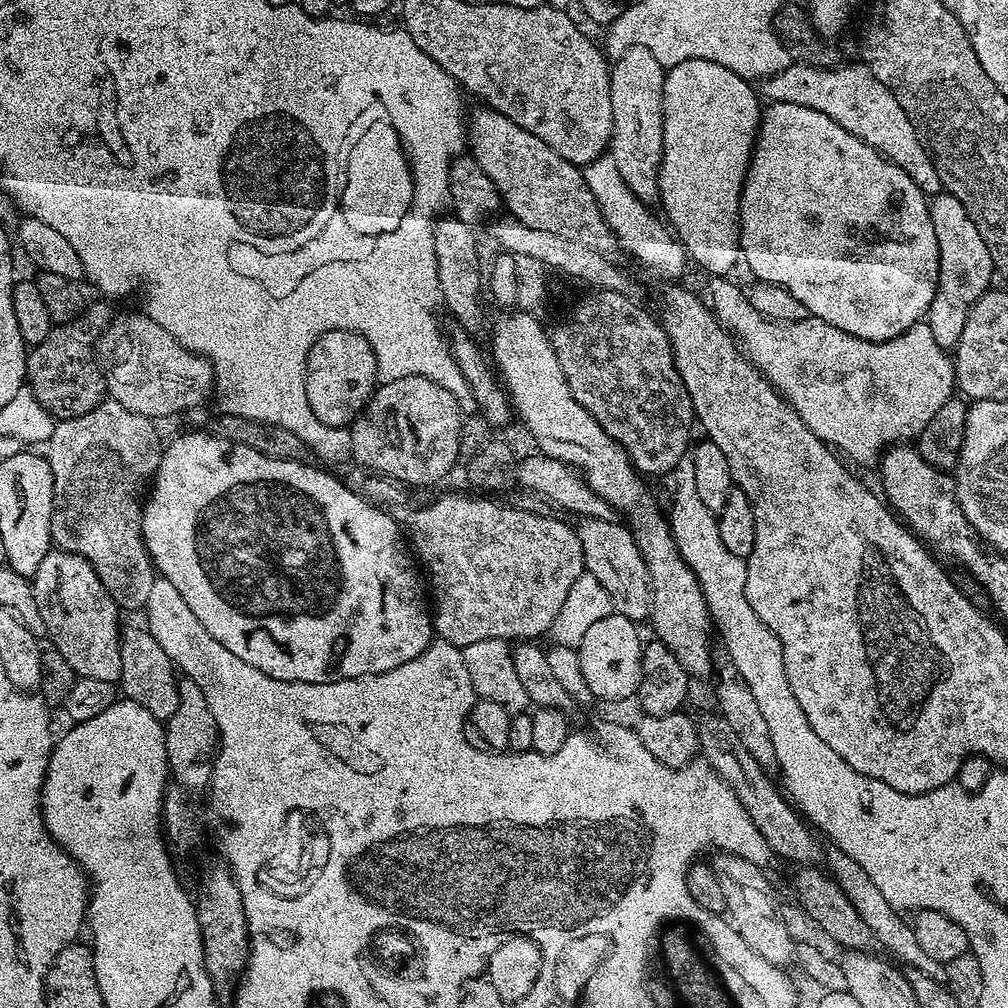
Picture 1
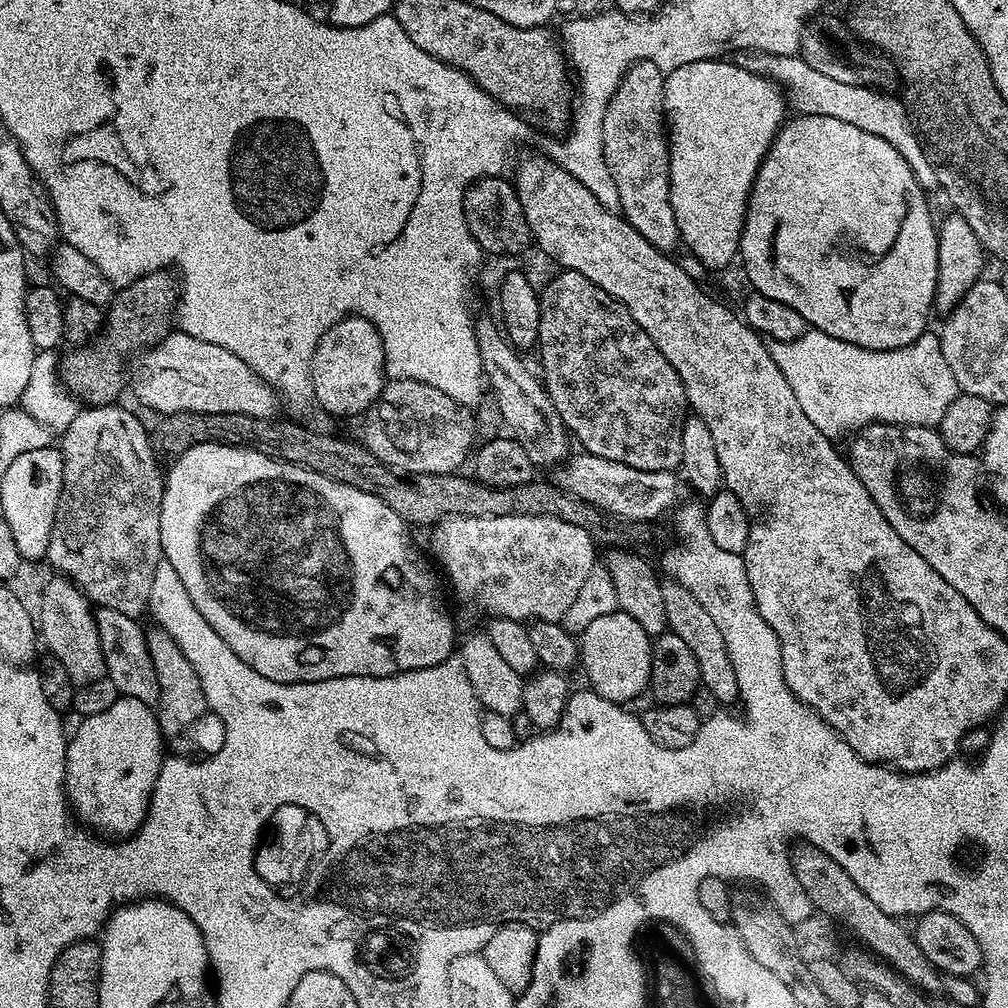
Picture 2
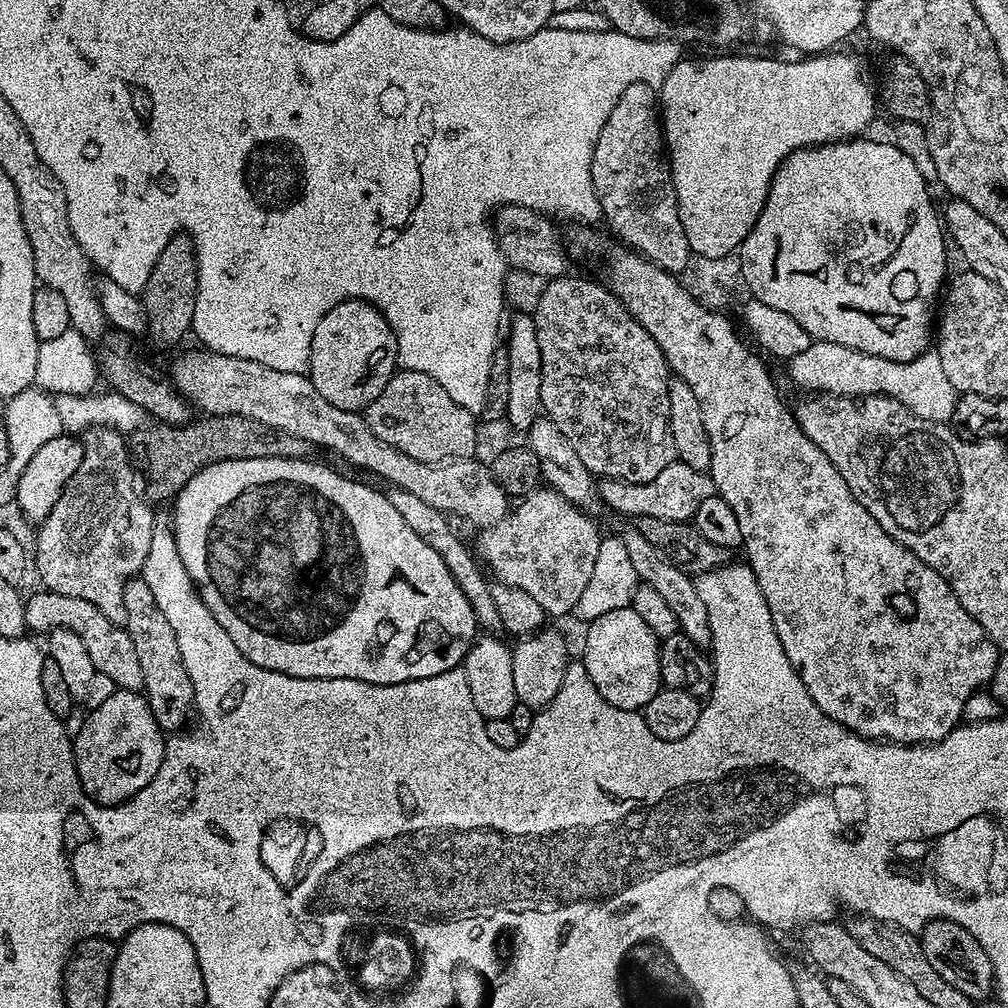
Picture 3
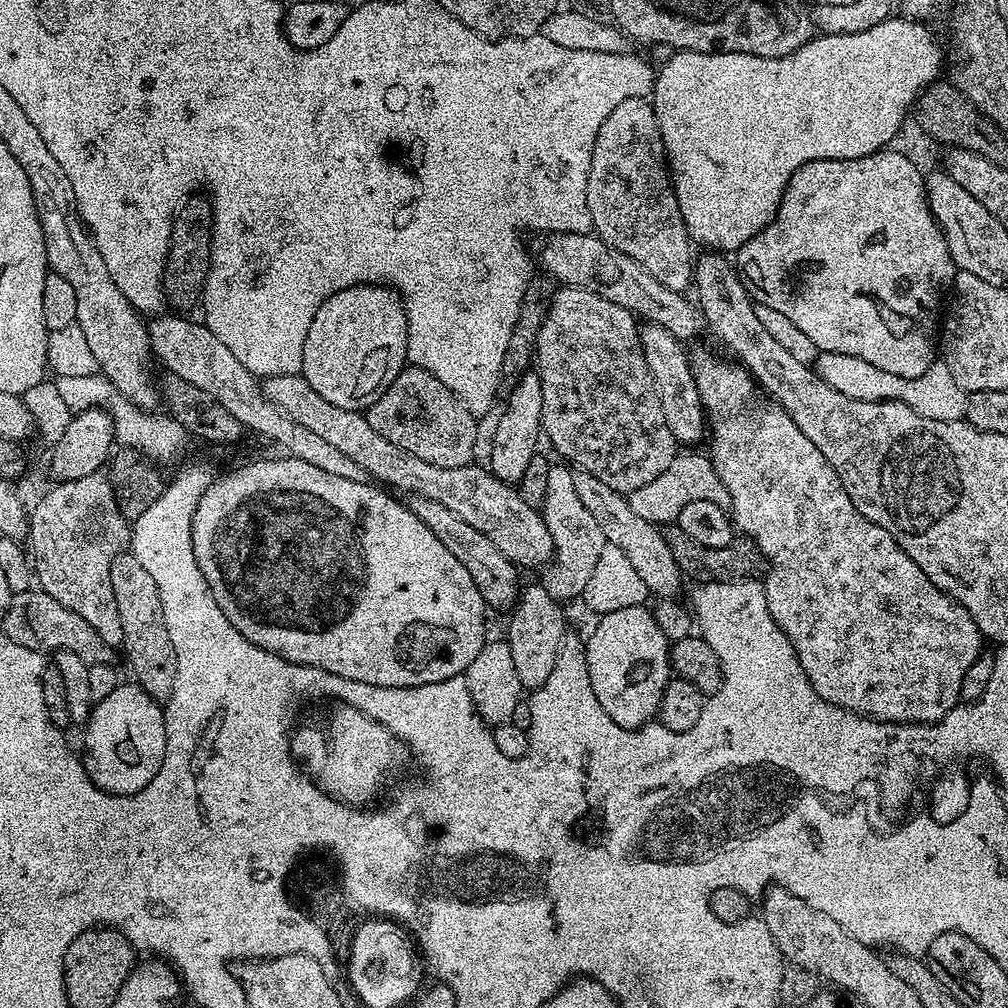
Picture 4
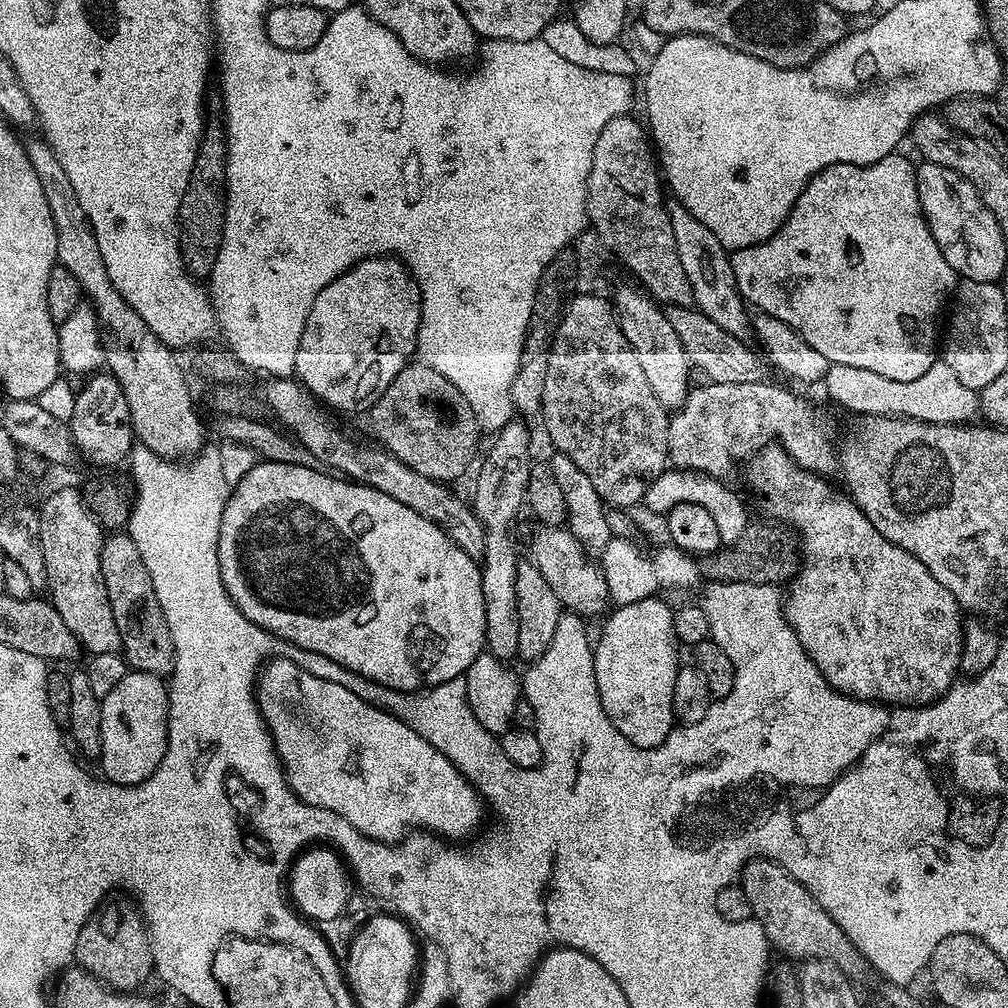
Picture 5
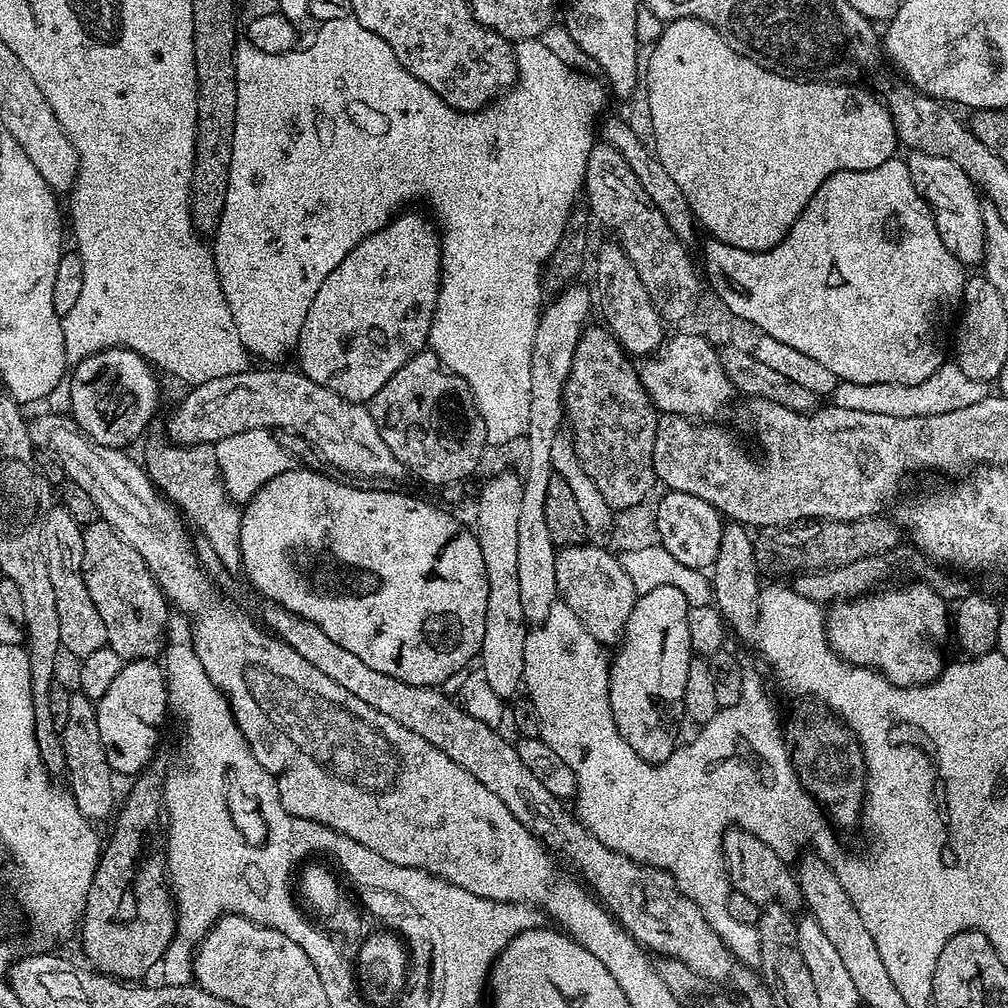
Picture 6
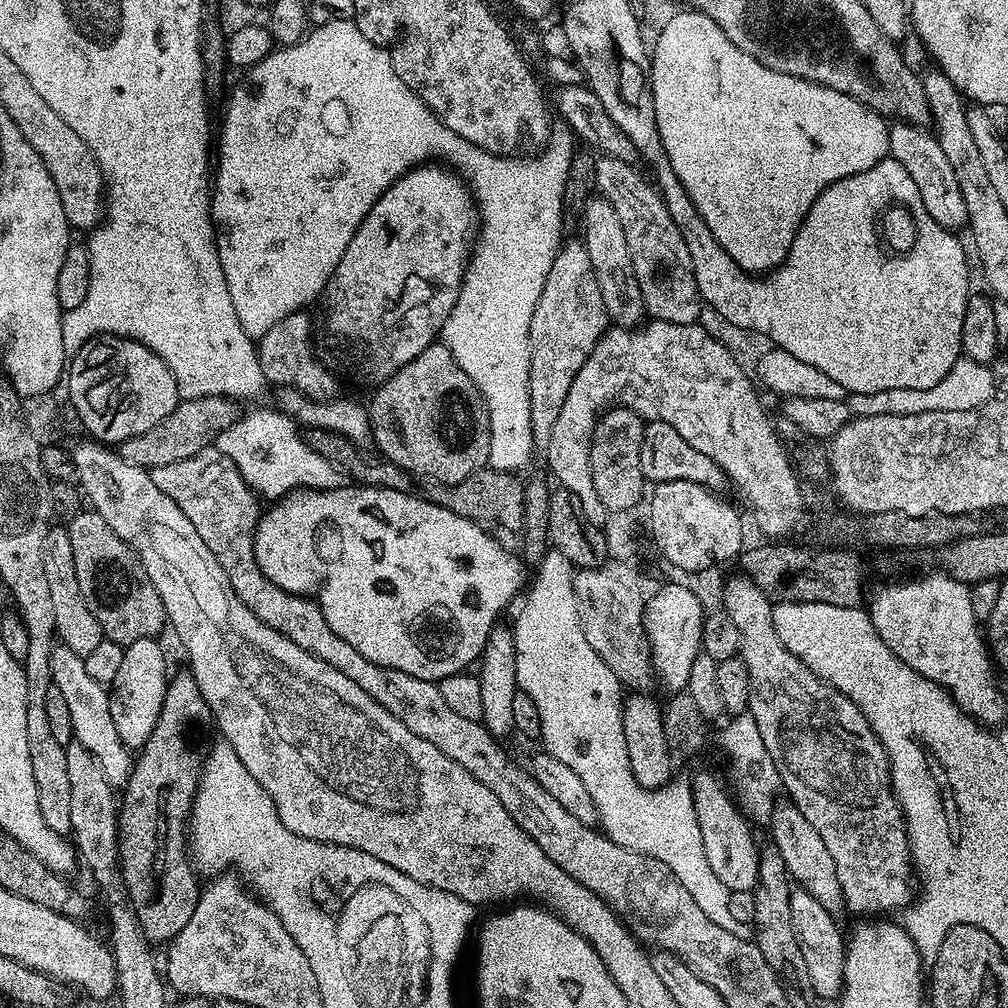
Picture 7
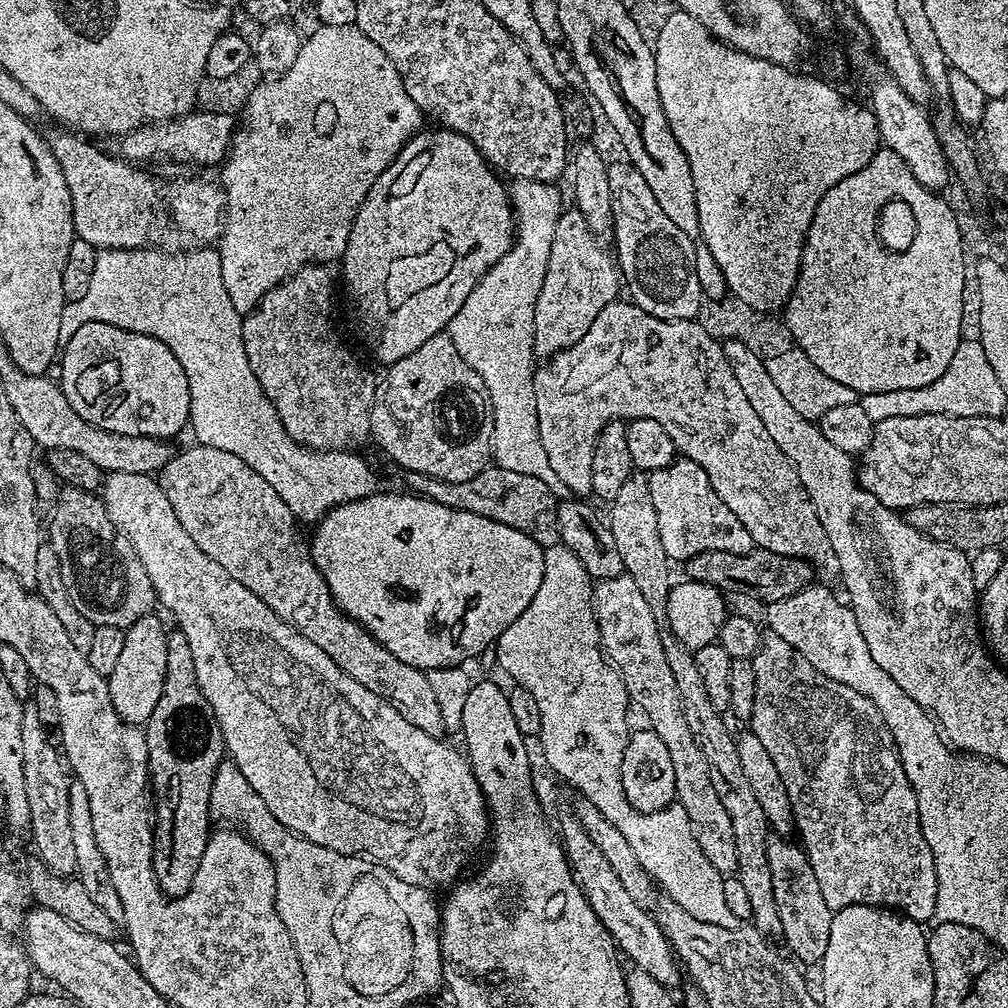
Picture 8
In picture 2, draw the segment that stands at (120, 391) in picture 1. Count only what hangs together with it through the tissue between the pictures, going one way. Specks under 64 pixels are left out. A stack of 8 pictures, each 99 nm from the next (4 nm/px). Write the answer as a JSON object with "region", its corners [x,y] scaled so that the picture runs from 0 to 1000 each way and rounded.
{"region":[[[172,327],[138,354],[139,366],[129,373],[129,389],[160,414],[178,409],[248,411],[269,417],[275,412],[276,393],[259,373],[252,371],[236,351],[228,351],[212,339],[200,339],[188,331]]]}

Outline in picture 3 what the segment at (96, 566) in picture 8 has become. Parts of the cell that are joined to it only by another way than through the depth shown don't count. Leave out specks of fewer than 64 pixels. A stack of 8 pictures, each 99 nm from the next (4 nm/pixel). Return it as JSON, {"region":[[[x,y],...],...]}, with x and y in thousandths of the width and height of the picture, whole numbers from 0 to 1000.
{"region":[[[132,573],[125,577],[121,595],[125,601],[125,613],[121,621],[129,629],[129,637],[133,637],[133,646],[141,660],[141,688],[147,693],[149,704],[160,722],[182,723],[188,717],[187,709],[189,711],[192,706],[192,681],[188,677],[188,669],[185,669],[185,657],[181,657],[173,624],[169,622],[169,617],[165,617],[161,605],[157,605],[157,596],[142,573]]]}

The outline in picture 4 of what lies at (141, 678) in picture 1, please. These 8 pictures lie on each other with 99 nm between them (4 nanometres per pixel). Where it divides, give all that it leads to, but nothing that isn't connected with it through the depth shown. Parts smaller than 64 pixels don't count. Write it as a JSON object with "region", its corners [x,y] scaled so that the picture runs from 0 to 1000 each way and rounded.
{"region":[[[42,585],[15,588],[10,597],[10,601],[2,608],[2,625],[18,641],[33,643],[35,647],[41,649],[55,649],[59,646],[77,649],[81,657],[88,659],[111,659],[113,645],[97,633],[93,627],[93,621],[89,621],[73,605],[65,605],[50,589]]]}

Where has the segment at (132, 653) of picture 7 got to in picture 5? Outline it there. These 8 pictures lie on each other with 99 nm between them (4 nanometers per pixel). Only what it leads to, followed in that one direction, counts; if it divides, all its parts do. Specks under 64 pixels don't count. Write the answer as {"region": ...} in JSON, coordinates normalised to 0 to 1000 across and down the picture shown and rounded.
{"region":[[[128,665],[99,695],[101,736],[97,757],[102,773],[117,779],[140,778],[161,756],[167,739],[167,680],[164,672]]]}

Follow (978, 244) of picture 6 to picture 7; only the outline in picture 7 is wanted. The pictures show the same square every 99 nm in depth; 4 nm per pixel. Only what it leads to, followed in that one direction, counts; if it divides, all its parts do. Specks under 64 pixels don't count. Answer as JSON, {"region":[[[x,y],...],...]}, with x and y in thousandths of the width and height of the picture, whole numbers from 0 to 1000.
{"region":[[[900,121],[886,122],[881,129],[881,155],[895,161],[899,169],[903,169],[903,177],[907,177],[907,185],[911,185],[911,192],[915,192],[915,204],[927,220],[936,226],[952,228],[959,223],[958,199],[954,196],[954,188],[950,188],[950,177],[946,177],[946,168],[928,134],[918,126]]]}

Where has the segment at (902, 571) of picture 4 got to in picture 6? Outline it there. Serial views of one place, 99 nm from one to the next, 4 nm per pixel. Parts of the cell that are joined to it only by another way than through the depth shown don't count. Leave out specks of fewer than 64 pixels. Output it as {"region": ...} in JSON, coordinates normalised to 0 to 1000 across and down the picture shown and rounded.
{"region":[[[916,577],[901,578],[905,579],[898,583],[866,585],[848,595],[834,595],[819,607],[821,639],[838,659],[866,663],[893,683],[930,675],[938,663],[938,654],[921,631],[937,631],[940,619],[942,623],[942,603],[937,592]]]}

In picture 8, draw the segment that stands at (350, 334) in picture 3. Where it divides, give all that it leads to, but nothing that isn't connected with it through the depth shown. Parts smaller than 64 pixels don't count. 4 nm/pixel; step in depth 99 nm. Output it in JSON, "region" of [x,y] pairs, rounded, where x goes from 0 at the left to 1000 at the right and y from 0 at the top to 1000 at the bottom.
{"region":[[[433,125],[430,128],[430,131],[418,129],[407,136],[401,142],[398,151],[391,157],[391,161],[387,161],[387,165],[383,165],[383,169],[379,169],[379,173],[375,173],[375,177],[367,185],[359,204],[355,204],[355,212],[351,216],[351,224],[347,224],[347,236],[343,240],[343,248],[339,255],[341,282],[345,285],[350,300],[353,301],[354,312],[357,313],[357,329],[361,332],[361,337],[365,340],[370,355],[378,363],[395,359],[399,355],[403,355],[403,351],[411,351],[411,347],[415,347],[415,343],[419,343],[419,339],[438,332],[450,315],[450,312],[454,312],[454,308],[458,308],[458,300],[462,300],[462,296],[466,296],[466,288],[470,288],[472,281],[508,247],[510,211],[505,189],[502,188],[502,183],[499,183],[501,180],[480,158],[479,153],[470,145],[470,141],[466,141],[458,133],[447,131],[444,127]]]}

